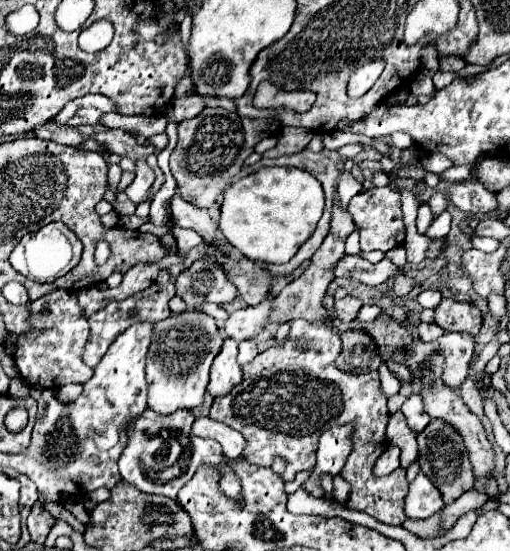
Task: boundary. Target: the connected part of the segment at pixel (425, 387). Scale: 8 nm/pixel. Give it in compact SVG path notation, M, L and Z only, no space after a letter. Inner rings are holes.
M435 351L435 355L431 355L431 363L427 363L427 367L423 367L423 379L421 379L421 397L423 397L425 413L431 419L435 419L435 417L445 419L447 423L451 423L465 437L465 445L467 445L467 451L469 451L473 473L475 473L475 477L483 477L483 475L493 471L491 443L485 435L485 429L483 429L481 421L469 411L469 407L463 403L461 395L457 395L453 387L447 387L447 383L443 383L441 375L443 375L443 355L439 355L439 351Z

